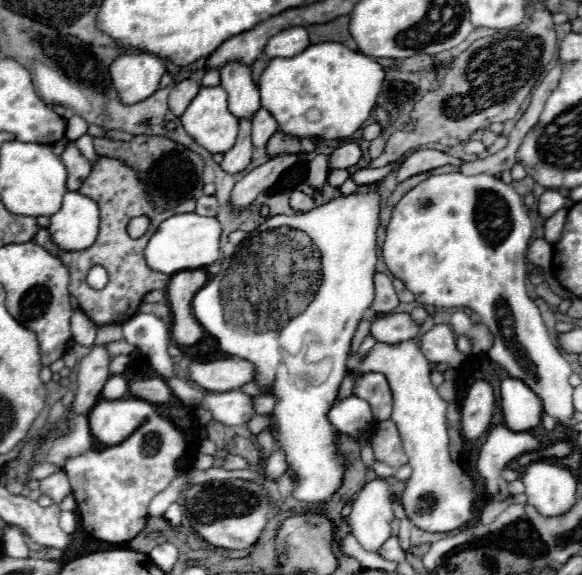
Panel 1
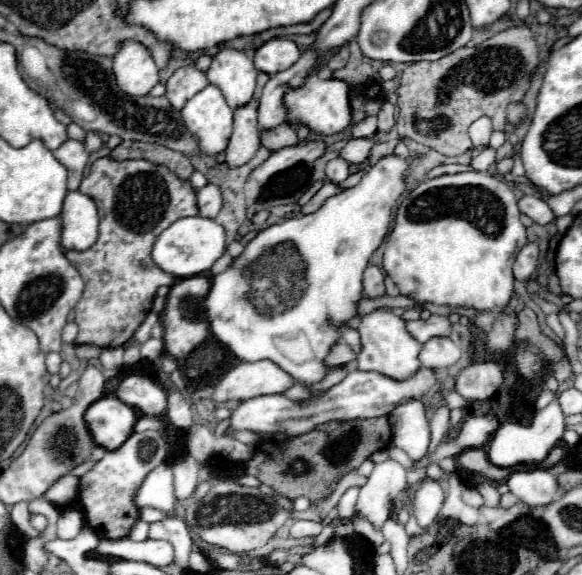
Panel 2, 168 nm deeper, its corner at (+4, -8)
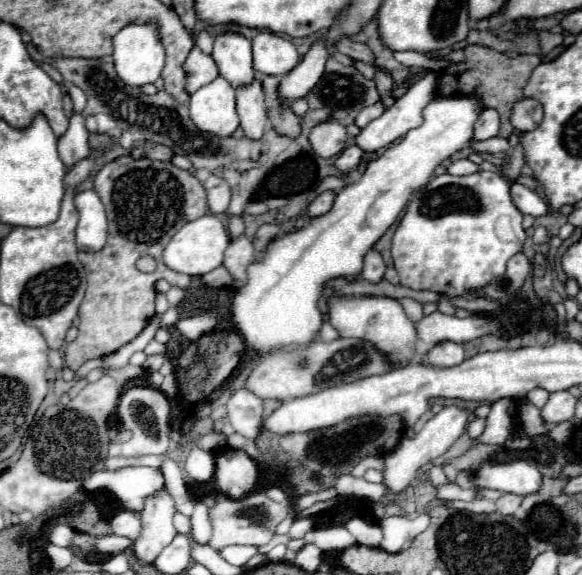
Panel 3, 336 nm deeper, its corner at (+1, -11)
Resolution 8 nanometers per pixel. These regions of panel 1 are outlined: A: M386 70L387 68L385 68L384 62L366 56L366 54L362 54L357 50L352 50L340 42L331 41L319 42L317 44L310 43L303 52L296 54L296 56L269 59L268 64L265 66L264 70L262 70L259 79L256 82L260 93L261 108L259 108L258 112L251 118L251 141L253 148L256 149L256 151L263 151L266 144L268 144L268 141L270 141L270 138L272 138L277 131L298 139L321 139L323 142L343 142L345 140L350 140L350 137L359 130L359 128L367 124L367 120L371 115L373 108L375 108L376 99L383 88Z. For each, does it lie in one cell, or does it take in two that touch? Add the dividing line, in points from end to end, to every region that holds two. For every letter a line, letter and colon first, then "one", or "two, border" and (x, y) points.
A: two, border (261, 108), (264, 107), (270, 113), (279, 130)

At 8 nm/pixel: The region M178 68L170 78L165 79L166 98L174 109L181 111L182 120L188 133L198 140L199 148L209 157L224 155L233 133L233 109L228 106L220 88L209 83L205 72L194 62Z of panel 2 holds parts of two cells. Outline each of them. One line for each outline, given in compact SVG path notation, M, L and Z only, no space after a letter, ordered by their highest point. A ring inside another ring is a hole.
M194 62L178 68L170 78L165 79L166 98L174 109L181 111L186 102L208 86L208 77Z
M208 83L206 88L190 98L181 109L182 120L188 133L198 140L199 148L209 157L224 155L231 134L233 133L233 109L228 106L220 88Z

